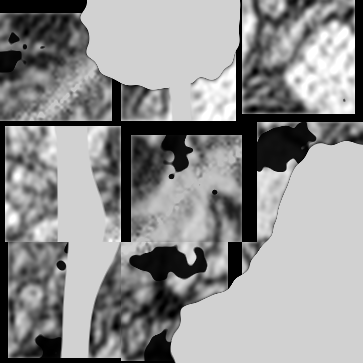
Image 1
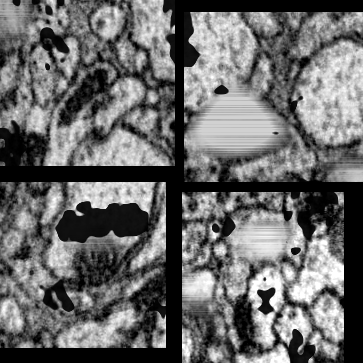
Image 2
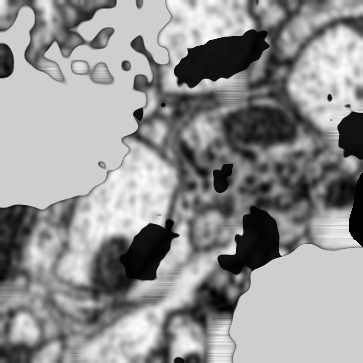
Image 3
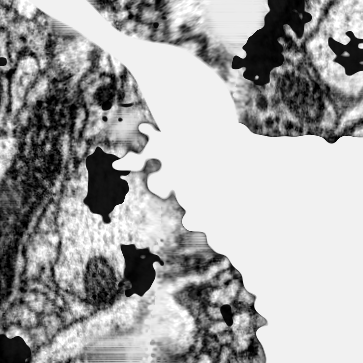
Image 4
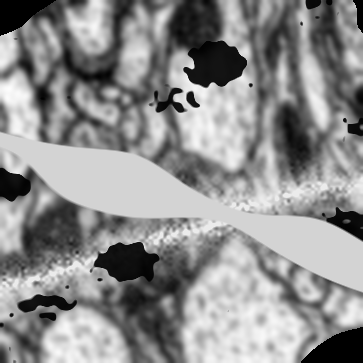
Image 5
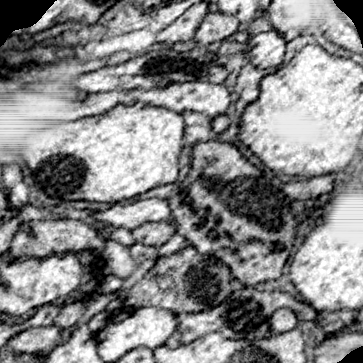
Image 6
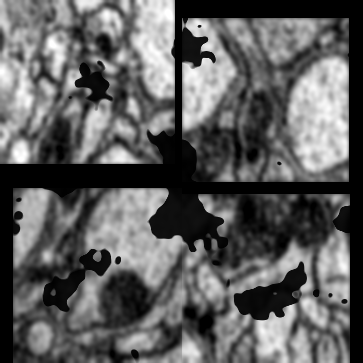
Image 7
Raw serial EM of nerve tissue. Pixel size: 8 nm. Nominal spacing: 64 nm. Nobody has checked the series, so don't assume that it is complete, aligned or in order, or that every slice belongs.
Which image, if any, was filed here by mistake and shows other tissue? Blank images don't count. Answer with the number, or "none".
none

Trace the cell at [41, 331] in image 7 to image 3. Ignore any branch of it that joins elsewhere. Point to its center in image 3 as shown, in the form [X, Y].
[24, 332]

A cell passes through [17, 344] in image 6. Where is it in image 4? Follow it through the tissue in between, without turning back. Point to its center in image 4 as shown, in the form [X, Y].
[243, 325]

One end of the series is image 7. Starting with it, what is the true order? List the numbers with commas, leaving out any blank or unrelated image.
7, 5, 6, 2, 3, 1, 4

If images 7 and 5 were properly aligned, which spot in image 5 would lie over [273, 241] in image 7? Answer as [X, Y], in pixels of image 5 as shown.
[38, 235]

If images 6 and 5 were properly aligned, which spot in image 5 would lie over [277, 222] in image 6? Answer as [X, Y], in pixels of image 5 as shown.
[135, 294]

